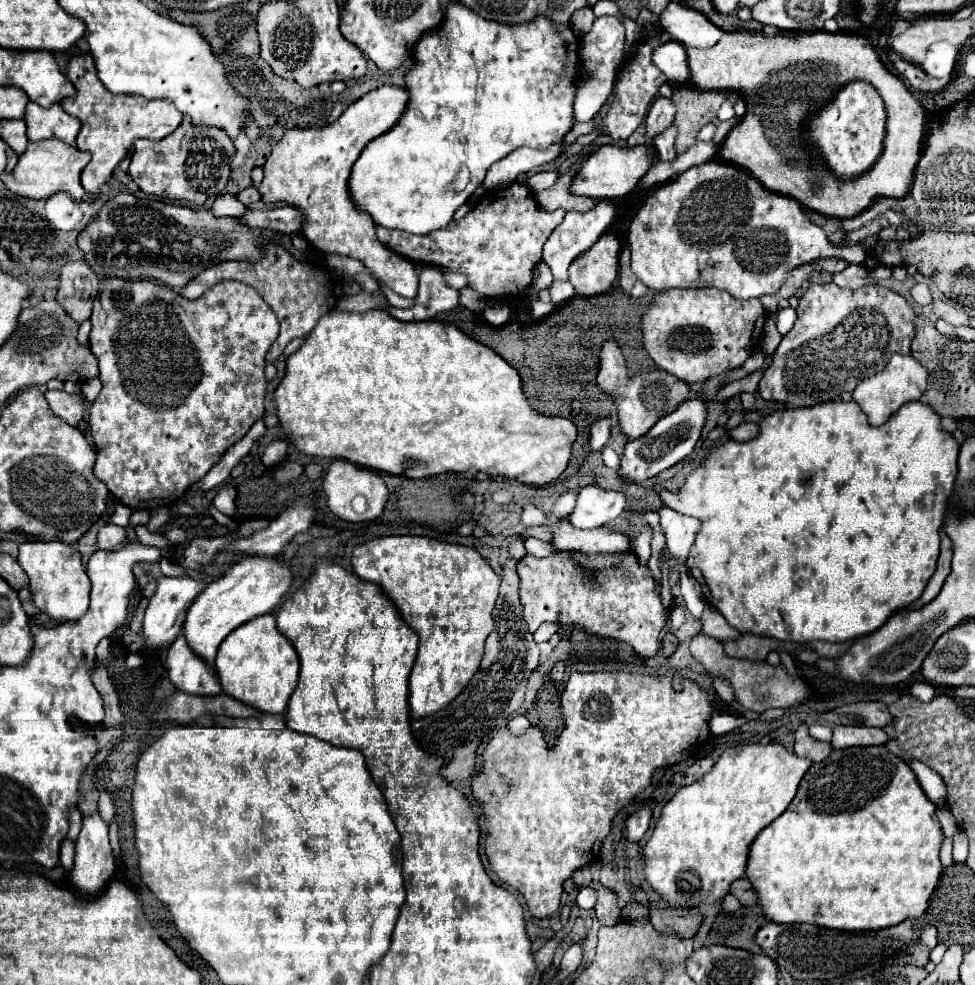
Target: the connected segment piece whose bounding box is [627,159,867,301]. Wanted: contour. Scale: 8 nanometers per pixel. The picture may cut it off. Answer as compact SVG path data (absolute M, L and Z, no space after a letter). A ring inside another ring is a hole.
M719 159L691 167L685 173L657 187L633 215L627 231L631 247L631 271L653 291L671 287L717 287L735 299L751 299L777 293L789 271L821 257L842 258L860 264L867 253L860 244L833 247L821 227L809 221L801 205L785 195L763 187L747 169Z

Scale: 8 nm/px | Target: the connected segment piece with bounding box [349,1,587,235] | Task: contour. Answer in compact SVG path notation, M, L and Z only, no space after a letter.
M451 1L445 9L443 25L427 35L421 37L421 41L413 49L413 67L405 73L405 89L409 95L409 103L395 123L395 127L381 137L375 137L375 141L369 141L359 159L353 165L351 177L349 177L349 189L353 195L353 201L357 201L357 207L367 211L375 223L389 227L389 229L401 229L407 233L423 235L431 233L435 229L445 227L455 209L463 205L469 195L483 183L489 167L509 155L511 151L519 147L535 147L535 149L547 149L551 145L557 145L565 133L575 123L573 117L573 103L575 103L575 89L579 89L579 81L585 81L583 69L579 69L579 55L577 55L577 43L571 39L571 33L567 33L569 25L555 25L555 21L547 21L547 17L535 17L535 21L529 21L527 25L499 25L497 21L481 19L479 13L471 13L465 5L459 5L459 1Z

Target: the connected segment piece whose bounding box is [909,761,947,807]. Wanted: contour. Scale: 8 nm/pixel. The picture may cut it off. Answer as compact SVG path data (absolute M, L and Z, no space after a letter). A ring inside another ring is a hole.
M911 761L909 767L913 769L913 773L915 773L915 777L917 777L919 785L921 785L921 789L925 791L925 795L929 797L929 801L935 803L937 807L943 807L945 805L943 801L945 801L945 795L947 795L947 787L945 787L943 779L937 777L935 771L929 769L927 765L923 765L921 761Z

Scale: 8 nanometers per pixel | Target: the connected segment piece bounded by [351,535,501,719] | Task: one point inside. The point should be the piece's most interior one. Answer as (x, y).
(444, 592)

